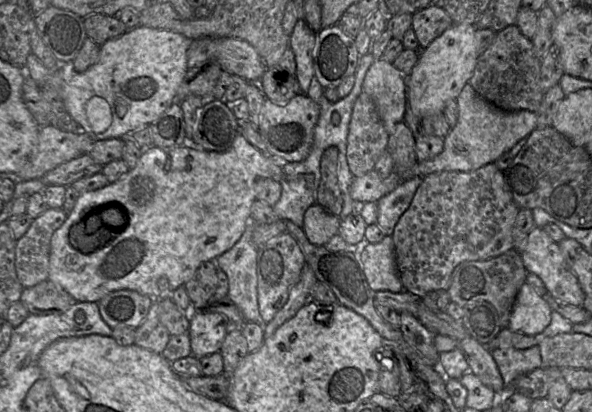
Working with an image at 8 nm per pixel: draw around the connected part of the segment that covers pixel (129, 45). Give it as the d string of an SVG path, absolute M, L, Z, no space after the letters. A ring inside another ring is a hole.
M137 25L131 29L128 29L123 34L107 40L104 44L100 46L99 57L96 63L91 65L84 72L76 72L72 76L70 81L66 84L66 87L64 89L64 104L67 112L76 122L78 122L84 128L85 133L87 133L94 141L129 136L135 130L141 128L142 126L150 125L153 121L158 119L161 114L176 100L177 90L188 70L187 50L191 45L191 42L192 40L186 38L181 34L164 29L149 28L141 25ZM118 103L125 103L128 106L127 113L123 117L119 117L116 114L115 109Z

